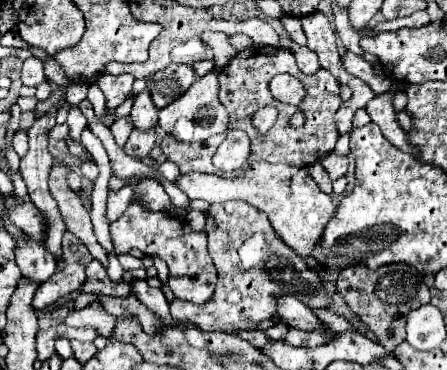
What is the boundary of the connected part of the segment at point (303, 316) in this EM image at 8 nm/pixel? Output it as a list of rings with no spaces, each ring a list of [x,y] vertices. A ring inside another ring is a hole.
[[[294,296],[280,298],[276,316],[284,318],[288,326],[298,328],[298,330],[318,330],[318,332],[326,332],[324,322],[310,308],[306,308],[300,300],[296,300]]]

